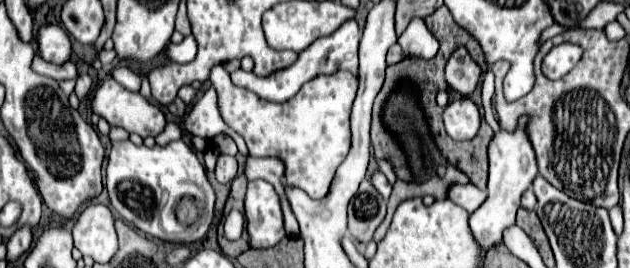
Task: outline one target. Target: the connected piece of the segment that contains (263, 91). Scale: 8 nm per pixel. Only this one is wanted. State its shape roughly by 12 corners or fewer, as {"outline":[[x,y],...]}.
{"outline":[[357,21],[313,41],[291,67],[231,81],[285,103],[305,81],[339,69],[357,75]]}

